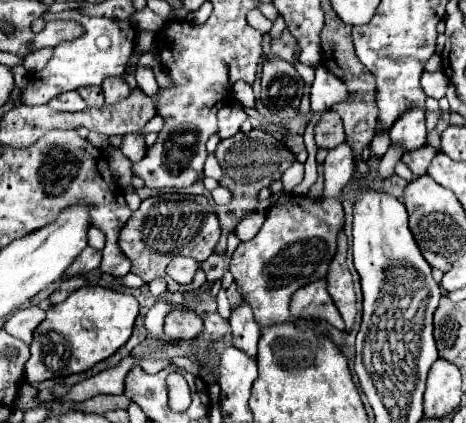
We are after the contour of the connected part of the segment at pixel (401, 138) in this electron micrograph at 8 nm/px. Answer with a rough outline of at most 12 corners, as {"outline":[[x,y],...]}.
{"outline":[[409,108],[389,130],[391,144],[427,144],[425,108]]}

